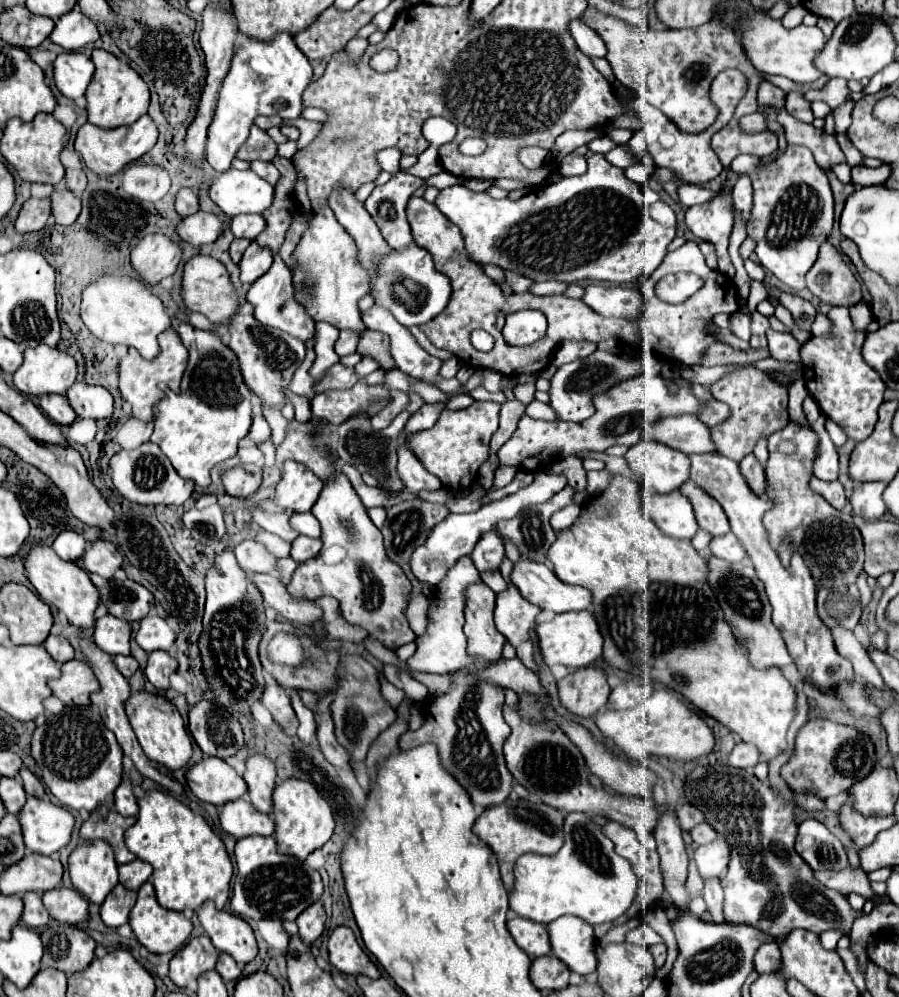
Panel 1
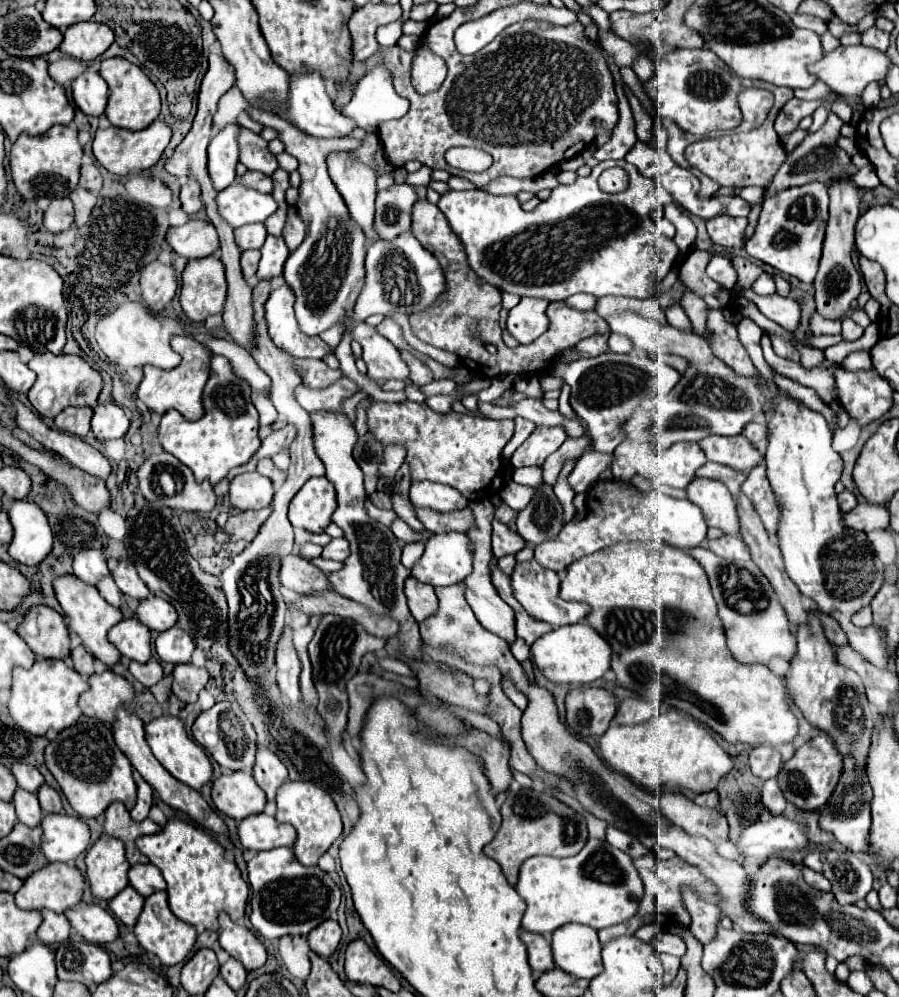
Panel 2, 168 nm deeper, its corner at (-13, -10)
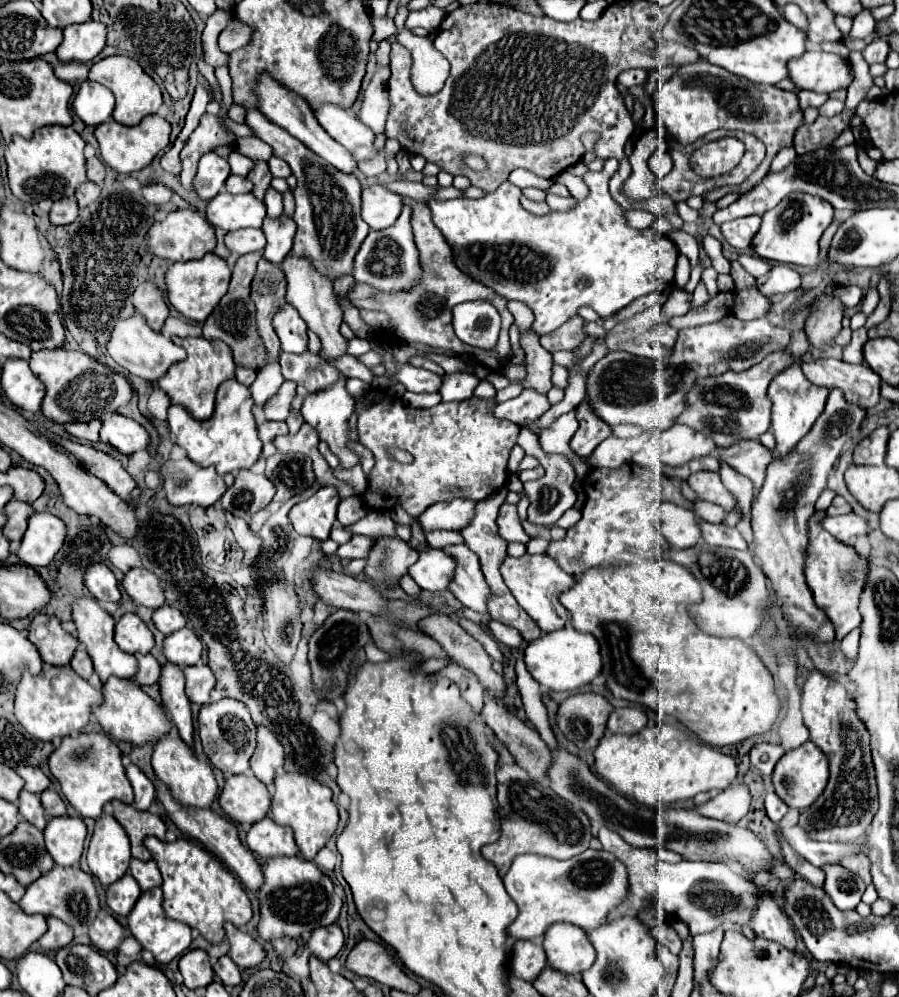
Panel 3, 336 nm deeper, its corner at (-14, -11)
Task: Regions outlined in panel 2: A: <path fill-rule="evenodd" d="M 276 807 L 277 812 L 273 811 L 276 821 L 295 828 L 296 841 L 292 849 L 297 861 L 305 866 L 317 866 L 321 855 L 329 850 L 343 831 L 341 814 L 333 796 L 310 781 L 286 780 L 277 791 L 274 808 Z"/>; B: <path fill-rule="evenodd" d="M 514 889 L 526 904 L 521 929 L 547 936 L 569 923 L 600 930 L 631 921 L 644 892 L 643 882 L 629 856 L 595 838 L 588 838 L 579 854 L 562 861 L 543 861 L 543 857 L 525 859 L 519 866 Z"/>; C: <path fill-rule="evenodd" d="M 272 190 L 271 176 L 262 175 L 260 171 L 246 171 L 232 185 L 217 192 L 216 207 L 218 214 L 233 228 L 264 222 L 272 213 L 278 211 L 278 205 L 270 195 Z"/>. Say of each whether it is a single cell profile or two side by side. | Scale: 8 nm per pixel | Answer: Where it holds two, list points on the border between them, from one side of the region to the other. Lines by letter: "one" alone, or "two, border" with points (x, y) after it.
A: one
B: one
C: two, border (236, 181), (243, 186), (249, 186), (269, 194)

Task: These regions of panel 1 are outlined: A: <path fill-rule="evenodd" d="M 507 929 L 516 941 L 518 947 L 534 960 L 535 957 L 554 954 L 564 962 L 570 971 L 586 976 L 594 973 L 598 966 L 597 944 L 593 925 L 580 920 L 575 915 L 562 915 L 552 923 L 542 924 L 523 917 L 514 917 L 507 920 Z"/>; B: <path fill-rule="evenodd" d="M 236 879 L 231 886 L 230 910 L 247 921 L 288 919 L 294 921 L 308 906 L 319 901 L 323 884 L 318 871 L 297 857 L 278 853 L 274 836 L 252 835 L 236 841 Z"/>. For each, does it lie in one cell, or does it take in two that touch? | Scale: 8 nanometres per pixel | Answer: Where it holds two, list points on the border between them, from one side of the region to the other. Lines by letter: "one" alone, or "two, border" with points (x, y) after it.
A: two, border (547, 925), (549, 939), (551, 953)
B: one

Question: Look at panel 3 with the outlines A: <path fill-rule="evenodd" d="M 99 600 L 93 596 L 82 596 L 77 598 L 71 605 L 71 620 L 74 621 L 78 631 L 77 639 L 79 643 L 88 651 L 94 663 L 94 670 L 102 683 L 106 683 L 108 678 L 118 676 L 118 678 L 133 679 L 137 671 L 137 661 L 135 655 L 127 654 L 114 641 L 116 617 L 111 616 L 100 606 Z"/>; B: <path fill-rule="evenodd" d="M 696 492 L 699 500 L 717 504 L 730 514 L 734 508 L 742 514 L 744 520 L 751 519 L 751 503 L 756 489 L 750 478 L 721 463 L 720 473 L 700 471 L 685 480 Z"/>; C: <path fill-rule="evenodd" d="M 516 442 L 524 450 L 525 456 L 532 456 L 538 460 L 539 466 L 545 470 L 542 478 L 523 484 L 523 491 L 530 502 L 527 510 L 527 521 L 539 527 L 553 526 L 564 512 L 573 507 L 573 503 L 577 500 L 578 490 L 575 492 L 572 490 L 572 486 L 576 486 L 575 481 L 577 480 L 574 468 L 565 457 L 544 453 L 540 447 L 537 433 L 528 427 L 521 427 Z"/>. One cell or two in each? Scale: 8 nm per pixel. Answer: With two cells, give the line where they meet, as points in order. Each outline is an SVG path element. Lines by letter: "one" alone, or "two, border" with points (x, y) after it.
A: one
B: two, border (719, 473), (718, 475), (723, 485), (733, 495), (735, 507)
C: one

